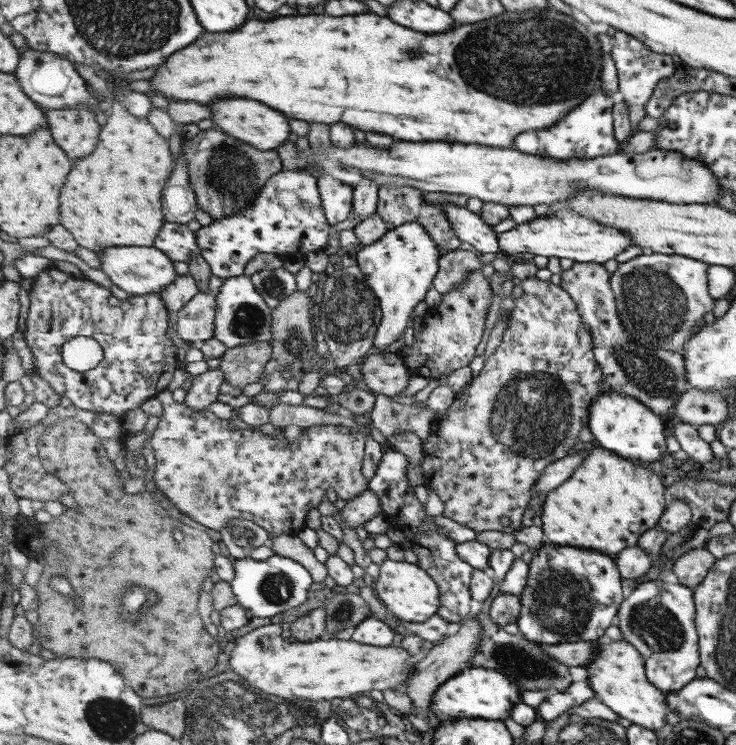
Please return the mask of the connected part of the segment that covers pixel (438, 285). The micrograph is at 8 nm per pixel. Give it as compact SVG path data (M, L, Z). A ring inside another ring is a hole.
M469 250L444 252L440 256L440 269L434 287L442 295L447 294L462 285L469 273L483 268L484 262L481 256Z

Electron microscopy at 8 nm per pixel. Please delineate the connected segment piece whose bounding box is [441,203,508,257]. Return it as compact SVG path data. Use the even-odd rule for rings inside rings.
M443 203L447 219L457 231L462 242L471 244L476 250L493 257L508 255L499 246L498 234L491 224L485 222L482 216L472 212L468 207L457 206L453 203Z

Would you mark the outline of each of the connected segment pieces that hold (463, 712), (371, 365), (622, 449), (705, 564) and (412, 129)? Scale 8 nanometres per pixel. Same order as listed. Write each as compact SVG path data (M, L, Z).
M473 667L461 670L451 677L443 686L440 686L433 696L431 710L438 720L450 721L462 718L484 718L493 720L505 720L511 716L511 711L519 703L523 702L523 688L510 676L495 669Z
M375 350L363 359L360 370L369 390L388 397L400 395L403 390L407 390L409 378L414 376L399 352Z
M602 390L595 400L592 400L590 408L588 428L602 448L622 458L639 460L641 463L658 461L663 458L665 452L668 452L665 424L663 424L665 422L661 420L660 415L633 395Z
M695 548L681 556L672 569L679 583L696 589L705 580L709 569L717 559L719 558L715 557L707 548Z
M549 8L549 10L539 10L539 12L533 12L533 10L529 12L510 12L507 11L505 14L501 14L501 16L497 16L497 18L489 18L489 20L484 20L481 22L476 22L473 24L466 24L466 25L459 25L457 24L456 27L449 29L447 32L442 33L426 33L423 31L418 31L402 24L397 24L393 19L389 19L387 16L377 16L377 14L357 14L349 15L349 16L328 16L328 15L306 15L306 16L283 16L273 20L247 20L247 22L239 27L237 30L229 31L226 33L213 33L206 31L203 36L200 37L201 40L197 40L195 44L191 44L191 46L187 46L185 50L181 50L181 52L177 52L173 58L169 58L169 62L165 62L165 66L159 66L155 75L149 79L151 83L151 90L149 90L148 94L151 94L153 91L157 91L158 93L163 94L163 96L169 96L168 100L177 99L180 101L189 101L193 100L195 102L201 102L201 104L209 104L213 98L217 98L217 96L243 96L243 98L257 98L259 102L265 102L267 106L273 106L275 110L281 110L285 116L289 118L303 118L303 120L311 120L311 122L320 122L325 123L331 126L332 124L338 122L344 122L348 125L351 125L353 128L360 129L361 131L369 131L369 132L380 132L381 134L385 133L388 135L393 135L399 141L411 141L411 142L423 142L423 141L441 141L441 142L453 142L453 143L461 143L461 144L474 144L474 145L483 145L483 146L498 146L499 148L511 148L516 144L516 138L525 132L538 132L538 130L543 130L545 128L549 128L554 124L558 124L562 120L568 116L568 112L572 112L576 106L583 104L590 96L594 95L594 92L597 92L602 88L602 73L603 73L603 50L601 50L601 41L598 37L592 37L589 34L585 33L582 30L581 24L579 20L575 18L575 16L571 16L571 14L561 14L561 12L557 12L555 8Z

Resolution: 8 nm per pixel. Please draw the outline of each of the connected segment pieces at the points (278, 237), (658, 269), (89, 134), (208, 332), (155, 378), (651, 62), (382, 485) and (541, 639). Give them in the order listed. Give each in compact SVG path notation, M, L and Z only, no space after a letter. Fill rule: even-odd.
M281 171L272 176L260 193L239 214L215 220L196 232L203 258L219 278L243 275L245 266L261 252L284 257L286 252L315 252L327 246L332 228L325 215L318 178L308 171Z
M659 253L641 254L619 263L617 270L612 272L612 289L616 294L620 319L624 322L628 334L650 349L662 348L681 353L684 346L688 344L688 340L703 326L703 314L713 310L715 299L709 294L709 280L707 280L709 265L706 262L679 254Z
M89 105L67 107L66 109L46 109L52 135L64 148L69 158L89 156L97 144L103 126L97 120L97 113Z
M197 292L176 311L175 334L186 343L196 345L216 336L218 302L213 293Z
M56 268L42 270L35 279L30 291L21 289L22 307L18 330L24 333L27 346L34 352L36 374L49 381L61 396L66 396L82 410L122 417L125 412L137 410L145 401L167 390L175 378L179 348L167 334L171 316L160 293L132 295L119 301L112 296L111 290L90 279L74 278ZM76 336L93 337L103 345L104 359L97 368L80 373L63 362L62 346Z
M617 30L614 34L615 45L612 57L615 59L619 74L619 98L627 101L630 108L630 119L636 128L637 124L647 116L645 105L656 92L656 87L663 78L671 78L677 74L677 64L673 63L673 56L661 54L651 50L641 39L631 34Z
M388 452L377 469L375 477L370 482L370 490L379 495L382 504L382 514L393 530L400 530L404 534L404 541L399 547L413 551L419 557L419 566L432 575L440 590L439 616L447 622L462 623L473 613L473 597L471 581L475 567L465 563L457 554L457 542L451 540L436 526L435 518L427 516L425 505L419 502L415 488L407 476L407 456L401 452Z
M551 542L535 551L526 589L520 594L523 606L516 622L519 632L527 640L543 645L604 638L628 593L612 556Z

